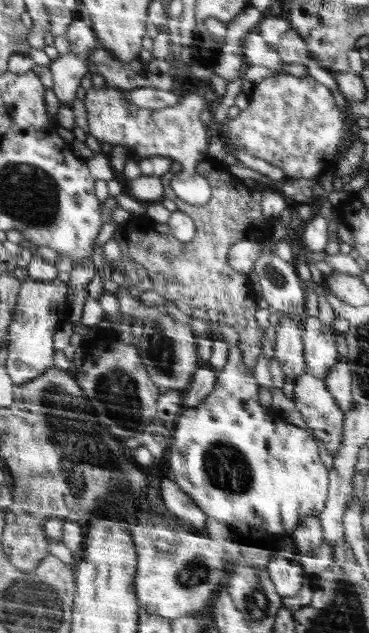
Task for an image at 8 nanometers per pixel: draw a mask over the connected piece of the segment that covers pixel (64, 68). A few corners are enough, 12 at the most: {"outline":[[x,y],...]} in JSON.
{"outline":[[84,20],[67,27],[69,54],[50,68],[53,90],[71,107],[88,57],[100,47],[93,27]]}

